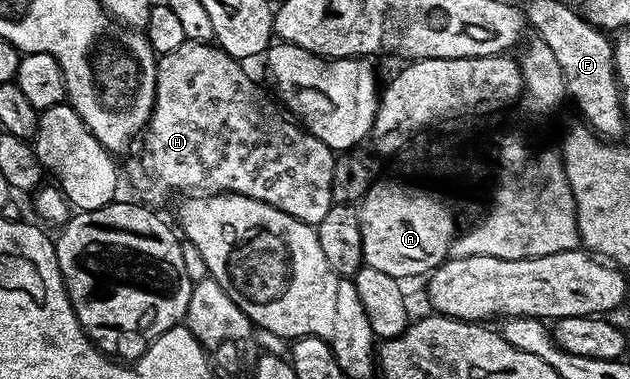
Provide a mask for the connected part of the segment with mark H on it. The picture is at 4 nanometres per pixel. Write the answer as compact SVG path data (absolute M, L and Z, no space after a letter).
M187 39L184 45L172 49L172 53L164 53L157 56L158 68L156 69L156 101L150 114L150 119L146 122L146 129L140 136L140 147L142 143L142 152L139 153L138 159L131 161L127 167L124 167L124 175L130 178L130 183L143 195L141 198L147 204L158 205L162 195L158 192L158 183L162 187L167 187L170 191L186 191L182 193L225 193L228 195L243 195L252 197L256 201L264 201L292 217L311 225L317 225L324 221L328 209L333 207L335 202L332 197L332 169L336 158L335 152L331 151L324 141L320 141L305 127L299 125L293 118L282 116L283 108L279 106L273 98L266 96L266 91L258 87L258 83L245 71L243 64L234 59L227 51L215 45L213 42L197 43L195 39Z

